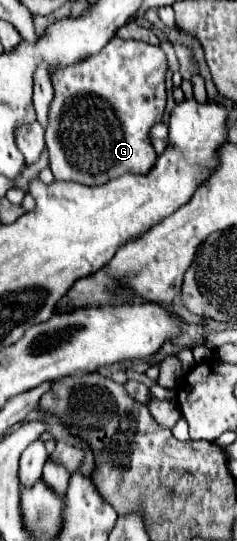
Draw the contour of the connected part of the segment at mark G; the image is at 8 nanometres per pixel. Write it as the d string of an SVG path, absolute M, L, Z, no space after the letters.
M114 36L98 54L52 72L54 98L48 110L46 150L56 180L70 180L84 186L102 186L122 174L148 174L156 164L156 150L150 140L154 124L162 122L166 108L166 56L160 46Z

